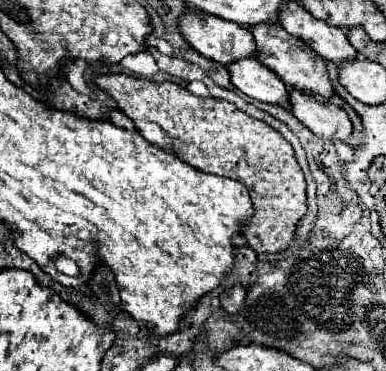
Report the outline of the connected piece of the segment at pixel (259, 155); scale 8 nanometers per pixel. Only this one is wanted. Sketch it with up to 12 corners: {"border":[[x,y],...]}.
{"border":[[98,75],[136,129],[246,185],[256,253],[306,215],[292,145],[172,81]]}

